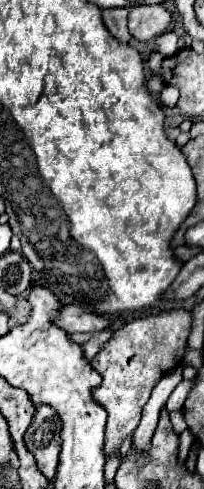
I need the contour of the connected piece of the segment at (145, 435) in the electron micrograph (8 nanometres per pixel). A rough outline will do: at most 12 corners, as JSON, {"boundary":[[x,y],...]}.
{"boundary":[[182,366],[156,384],[132,436],[132,448],[150,448],[160,410],[182,380]]}

